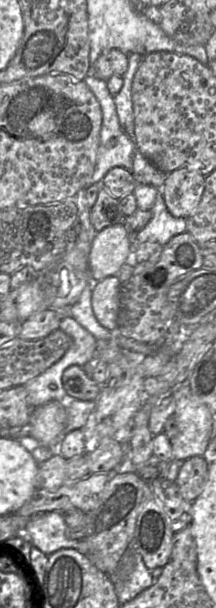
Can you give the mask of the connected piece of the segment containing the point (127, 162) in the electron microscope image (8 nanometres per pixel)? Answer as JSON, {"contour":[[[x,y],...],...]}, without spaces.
{"contour":[[[91,64],[89,74],[83,79],[90,90],[97,98],[102,110],[102,125],[100,130],[100,143],[97,152],[97,161],[95,171],[90,179],[89,185],[93,183],[102,183],[107,172],[113,167],[123,167],[131,171],[133,167],[133,157],[137,150],[135,140],[128,137],[122,130],[114,102],[114,95],[107,88],[106,81],[91,74]]]}

